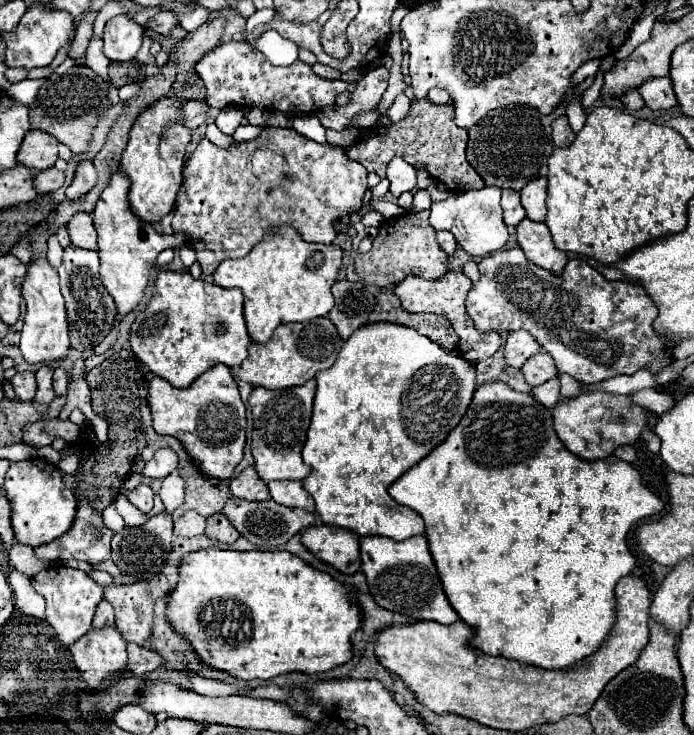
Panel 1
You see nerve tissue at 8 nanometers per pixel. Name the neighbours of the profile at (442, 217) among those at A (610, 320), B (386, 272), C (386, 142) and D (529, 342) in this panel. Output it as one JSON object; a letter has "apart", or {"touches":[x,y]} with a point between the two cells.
{"A":{"touches":[494,252]},"B":{"touches":[429,222]},"C":{"touches":[468,190]},"D":"apart"}

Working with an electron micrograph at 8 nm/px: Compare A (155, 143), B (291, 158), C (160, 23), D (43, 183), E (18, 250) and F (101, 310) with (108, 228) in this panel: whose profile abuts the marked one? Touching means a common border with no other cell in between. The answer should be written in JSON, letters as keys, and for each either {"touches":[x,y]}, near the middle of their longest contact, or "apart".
{"A":{"touches":[128,198]},"B":{"touches":[183,231]},"C":"apart","D":"apart","E":"apart","F":{"touches":[102,283]}}

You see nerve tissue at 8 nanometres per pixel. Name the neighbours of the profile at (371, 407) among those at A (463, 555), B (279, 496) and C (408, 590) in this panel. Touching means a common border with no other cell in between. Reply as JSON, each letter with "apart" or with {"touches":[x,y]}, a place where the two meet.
{"A":{"touches":[419,461]},"B":{"touches":[310,495]},"C":{"touches":[391,537]}}

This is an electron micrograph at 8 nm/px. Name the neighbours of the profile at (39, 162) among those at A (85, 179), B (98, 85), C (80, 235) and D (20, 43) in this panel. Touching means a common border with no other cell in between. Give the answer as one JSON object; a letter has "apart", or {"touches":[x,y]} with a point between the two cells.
{"A":"apart","B":{"touches":[47,133]},"C":"apart","D":"apart"}

